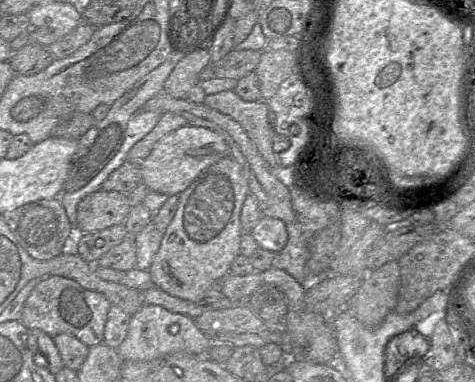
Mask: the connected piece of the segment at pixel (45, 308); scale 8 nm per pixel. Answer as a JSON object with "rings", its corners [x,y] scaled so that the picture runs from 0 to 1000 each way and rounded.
{"rings":[[[126,723],[82,733],[55,783],[44,843],[67,866],[91,866],[114,882],[120,874],[152,874],[185,908],[213,901],[234,793],[213,767],[179,757],[160,736]]]}

